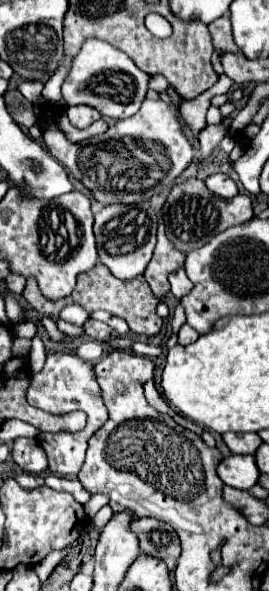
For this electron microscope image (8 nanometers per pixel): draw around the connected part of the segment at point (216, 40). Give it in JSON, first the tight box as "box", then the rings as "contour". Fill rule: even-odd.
{"box":[210,16,240,52],"contour":[[[222,16],[218,20],[214,20],[210,26],[210,36],[212,36],[212,44],[216,50],[220,52],[240,52],[238,46],[234,46],[232,40],[232,26],[230,26],[230,18]]]}

